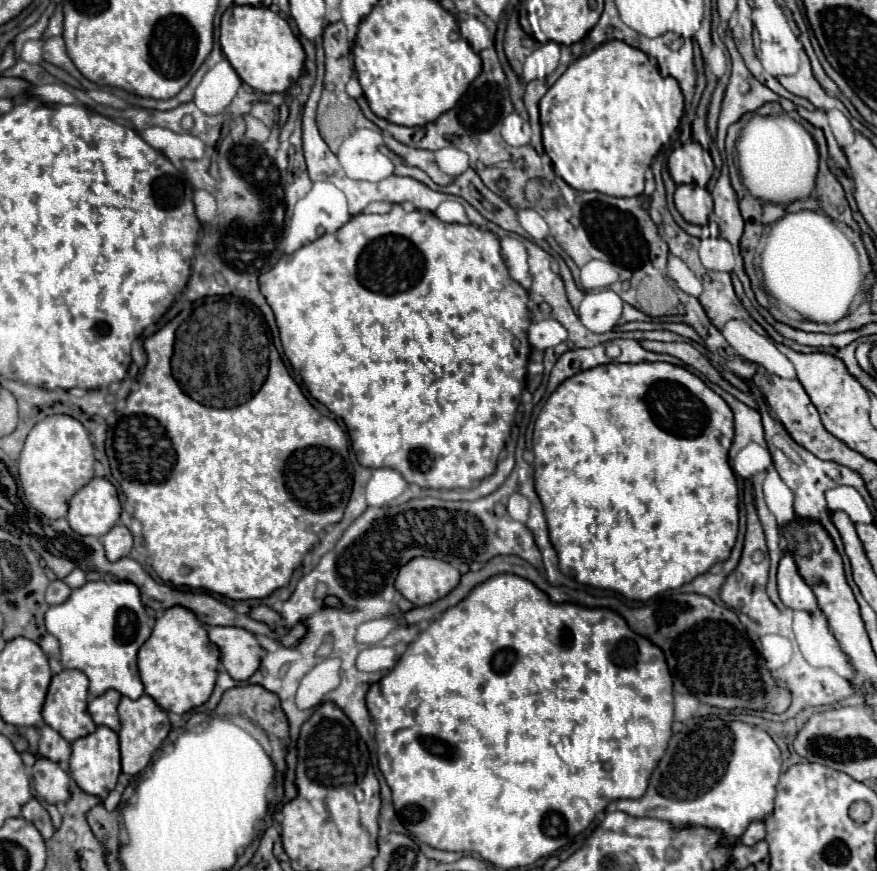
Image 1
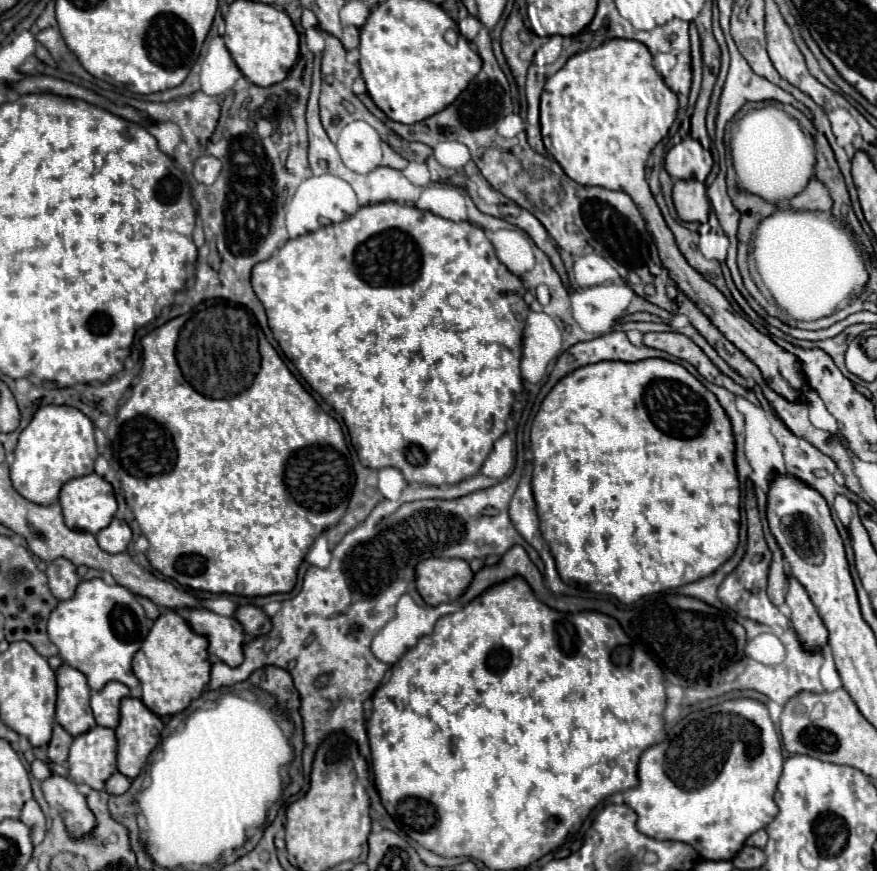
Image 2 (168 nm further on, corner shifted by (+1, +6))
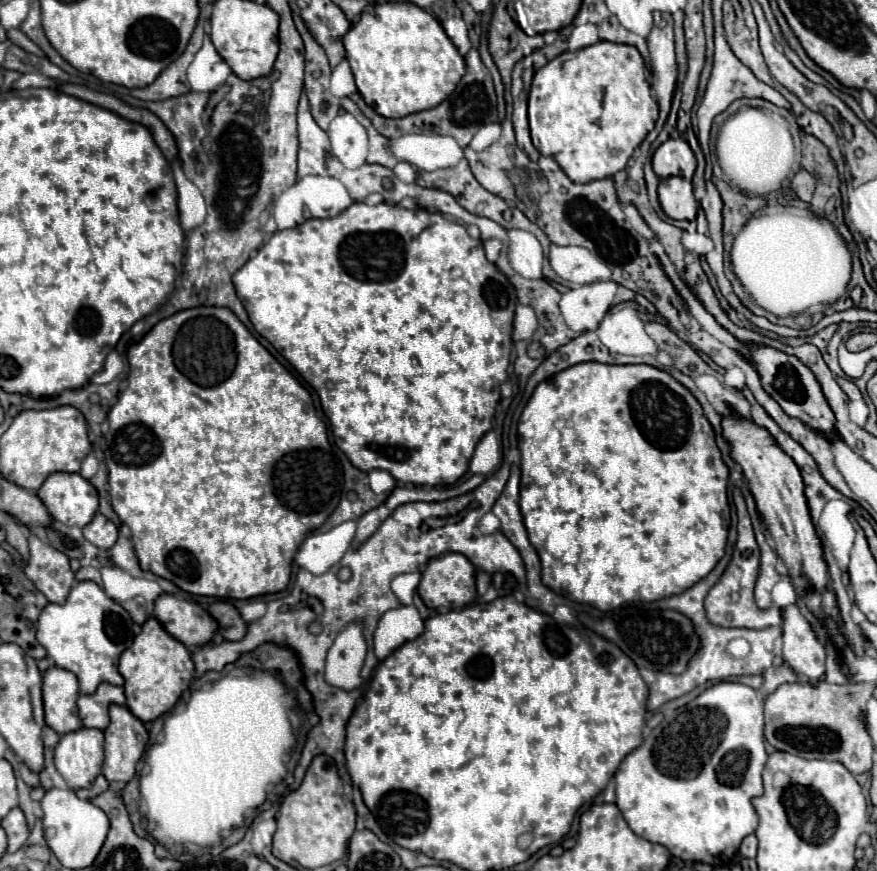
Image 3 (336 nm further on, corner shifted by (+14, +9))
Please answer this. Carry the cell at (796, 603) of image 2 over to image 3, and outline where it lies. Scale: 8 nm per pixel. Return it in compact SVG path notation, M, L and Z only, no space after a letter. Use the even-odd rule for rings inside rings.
M791 605L783 611L783 659L797 675L805 677L805 683L809 685L817 685L825 675L825 647L797 605Z

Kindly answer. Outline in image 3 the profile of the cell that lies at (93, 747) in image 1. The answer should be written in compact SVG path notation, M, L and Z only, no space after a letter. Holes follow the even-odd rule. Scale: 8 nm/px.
M79 729L59 739L55 747L55 767L69 789L87 789L101 773L103 731Z

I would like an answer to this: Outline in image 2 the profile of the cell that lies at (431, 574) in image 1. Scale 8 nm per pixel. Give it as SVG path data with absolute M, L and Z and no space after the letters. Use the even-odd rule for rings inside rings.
M426 558L416 568L416 590L430 606L454 602L470 584L472 570L460 558Z

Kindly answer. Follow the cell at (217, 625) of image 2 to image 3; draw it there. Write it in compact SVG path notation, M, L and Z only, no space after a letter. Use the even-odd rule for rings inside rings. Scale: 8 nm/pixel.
M167 593L155 599L153 617L171 637L181 641L189 649L209 643L213 633L217 631L217 621L197 603Z

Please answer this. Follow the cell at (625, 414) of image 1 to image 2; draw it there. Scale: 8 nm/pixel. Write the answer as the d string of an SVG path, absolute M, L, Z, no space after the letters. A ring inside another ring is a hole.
M648 358L638 362L596 362L574 370L564 376L544 398L534 422L532 422L531 451L534 454L532 494L536 500L542 538L548 542L556 560L558 574L564 582L578 582L598 594L612 594L624 604L632 604L648 594L678 588L682 584L700 580L720 568L738 546L738 522L740 522L740 488L734 466L734 434L730 418L722 410L718 398L684 366Z

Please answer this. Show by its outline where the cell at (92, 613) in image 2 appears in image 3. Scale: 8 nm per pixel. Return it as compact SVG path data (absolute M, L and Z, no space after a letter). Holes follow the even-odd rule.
M79 581L63 605L49 603L37 629L37 641L47 649L47 655L57 667L63 667L77 675L81 693L93 693L101 683L123 685L123 677L117 671L119 655L131 645L133 621L129 613L93 581Z

